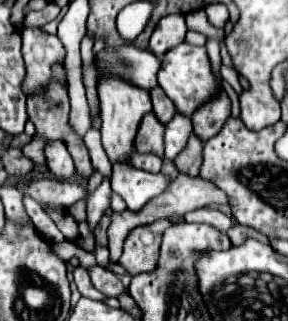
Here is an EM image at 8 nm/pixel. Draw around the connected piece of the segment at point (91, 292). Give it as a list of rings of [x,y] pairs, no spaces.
[[[77,266],[75,272],[73,272],[73,276],[75,276],[75,284],[77,284],[77,288],[79,288],[79,292],[81,292],[83,296],[87,296],[87,298],[91,298],[91,300],[101,300],[101,302],[107,300],[107,296],[101,294],[101,292],[91,284],[91,278],[89,278],[89,274],[87,274],[87,270],[85,270],[83,266]]]

